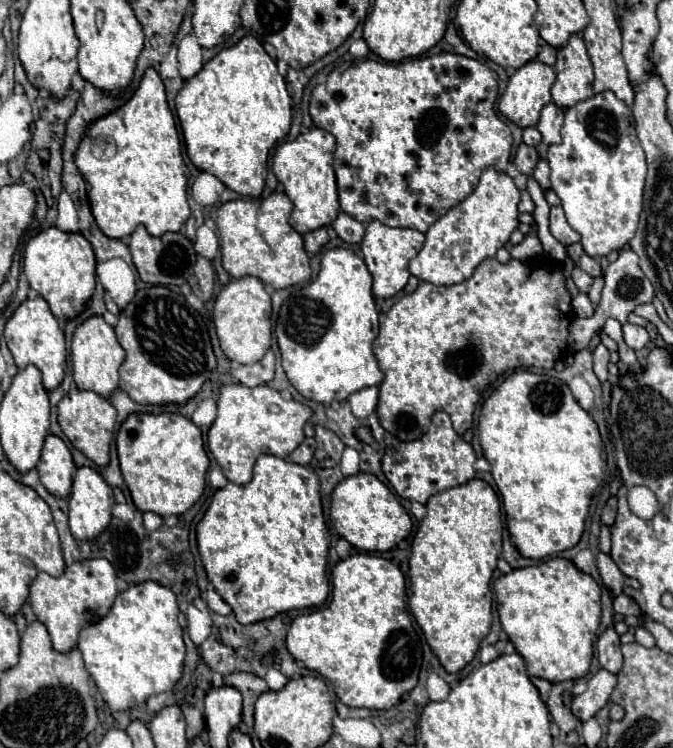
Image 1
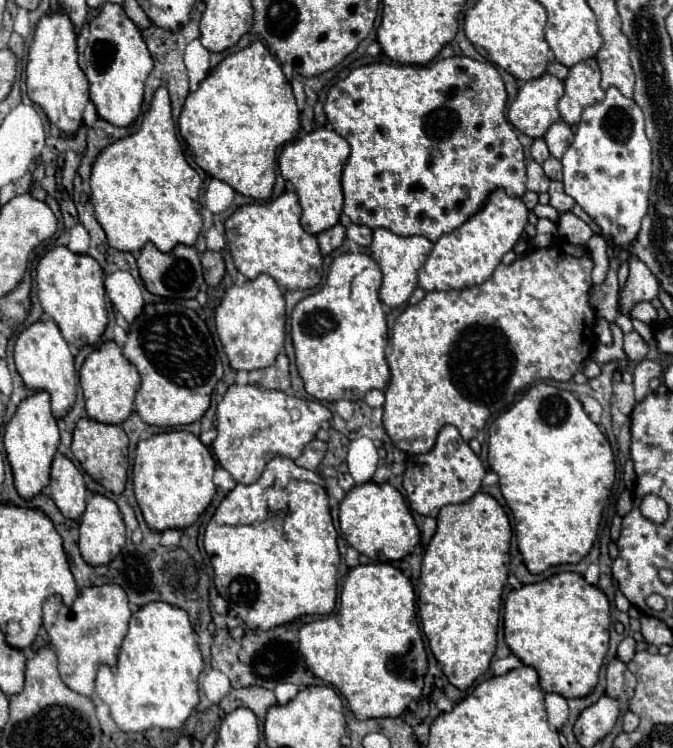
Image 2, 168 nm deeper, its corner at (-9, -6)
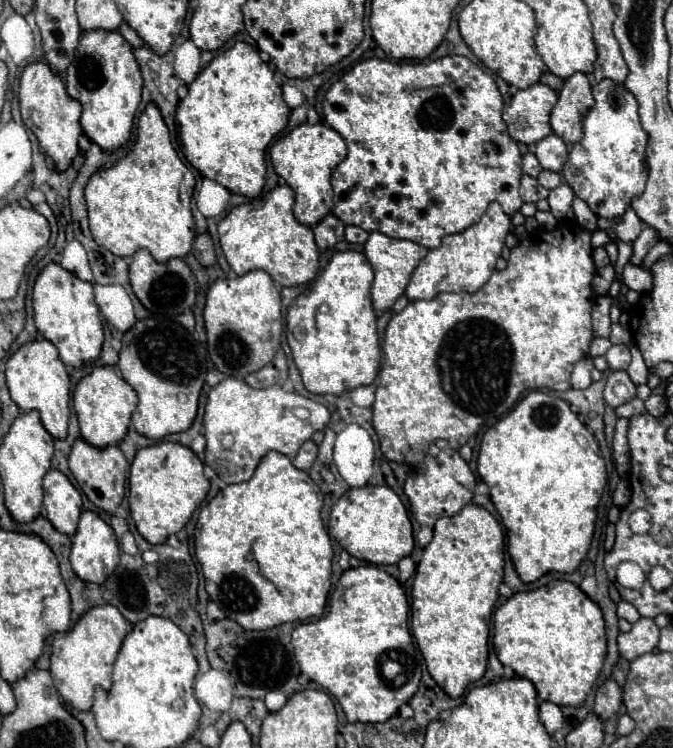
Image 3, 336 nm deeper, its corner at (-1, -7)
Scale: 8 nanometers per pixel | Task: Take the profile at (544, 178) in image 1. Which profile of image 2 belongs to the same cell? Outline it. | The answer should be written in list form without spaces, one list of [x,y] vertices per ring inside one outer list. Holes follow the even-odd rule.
[[[553,181],[553,183],[551,183],[549,195],[551,195],[549,205],[553,205],[559,213],[567,213],[567,211],[571,211],[573,205],[575,205],[575,201],[563,191],[563,183],[559,183],[559,181]]]

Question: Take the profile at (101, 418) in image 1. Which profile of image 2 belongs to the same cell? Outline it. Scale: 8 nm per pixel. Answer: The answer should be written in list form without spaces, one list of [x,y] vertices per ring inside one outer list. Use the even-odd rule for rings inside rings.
[[[87,417],[79,419],[73,431],[73,445],[71,451],[75,459],[81,463],[85,473],[89,473],[97,483],[101,483],[107,491],[119,495],[125,491],[127,471],[129,471],[129,441],[121,425],[103,425],[95,423]]]

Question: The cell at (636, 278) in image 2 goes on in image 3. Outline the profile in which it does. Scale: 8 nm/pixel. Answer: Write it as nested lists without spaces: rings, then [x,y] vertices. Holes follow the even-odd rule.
[[[645,226],[643,232],[639,234],[639,238],[633,242],[633,254],[631,254],[629,262],[635,264],[635,266],[641,266],[645,254],[647,254],[655,244],[657,244],[657,232],[655,232],[653,228],[647,228],[647,226]]]

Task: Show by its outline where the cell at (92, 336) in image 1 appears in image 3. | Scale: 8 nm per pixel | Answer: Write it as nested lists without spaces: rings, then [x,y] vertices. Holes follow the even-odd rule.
[[[95,366],[91,374],[81,378],[79,384],[75,386],[73,406],[79,418],[83,440],[97,448],[105,448],[119,444],[125,438],[131,414],[137,408],[137,392],[119,376],[115,366]]]

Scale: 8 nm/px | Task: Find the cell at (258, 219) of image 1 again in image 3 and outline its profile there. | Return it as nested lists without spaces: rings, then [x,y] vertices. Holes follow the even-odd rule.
[[[277,186],[267,196],[255,198],[253,202],[245,202],[245,204],[233,208],[227,214],[227,218],[223,218],[219,222],[221,248],[225,252],[227,262],[231,264],[231,268],[239,276],[243,276],[245,272],[251,272],[251,270],[265,270],[281,286],[299,286],[299,284],[305,284],[305,282],[315,278],[317,268],[319,268],[319,252],[317,252],[317,246],[315,246],[311,228],[303,226],[295,220],[293,204],[295,204],[293,190],[289,186]]]

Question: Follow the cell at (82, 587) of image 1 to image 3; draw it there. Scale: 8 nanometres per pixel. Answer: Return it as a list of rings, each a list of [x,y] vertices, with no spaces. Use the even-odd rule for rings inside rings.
[[[103,604],[89,608],[89,612],[85,612],[85,616],[81,616],[81,620],[77,620],[65,634],[53,634],[49,670],[55,680],[55,688],[71,708],[91,710],[93,688],[111,686],[111,670],[121,642],[129,630],[131,628],[119,610],[111,604]]]

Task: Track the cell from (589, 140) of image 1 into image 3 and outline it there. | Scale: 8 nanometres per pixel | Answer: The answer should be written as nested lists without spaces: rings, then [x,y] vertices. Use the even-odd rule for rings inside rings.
[[[601,80],[593,86],[593,96],[595,96],[595,106],[589,110],[589,114],[583,120],[583,138],[571,146],[571,152],[567,156],[561,174],[565,184],[575,192],[575,196],[581,198],[599,218],[621,220],[633,202],[633,196],[641,196],[641,192],[645,190],[645,180],[649,176],[645,164],[647,134],[639,124],[637,100],[631,92],[625,90],[625,86],[615,84],[613,80]]]

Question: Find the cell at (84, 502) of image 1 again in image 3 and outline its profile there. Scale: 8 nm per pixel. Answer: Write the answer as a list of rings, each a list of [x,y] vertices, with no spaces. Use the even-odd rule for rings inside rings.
[[[85,510],[81,514],[77,532],[73,536],[69,560],[71,560],[71,566],[73,566],[75,574],[81,580],[89,580],[89,582],[97,582],[97,584],[101,584],[115,570],[115,566],[119,562],[119,540],[115,536],[113,528],[97,512]]]

